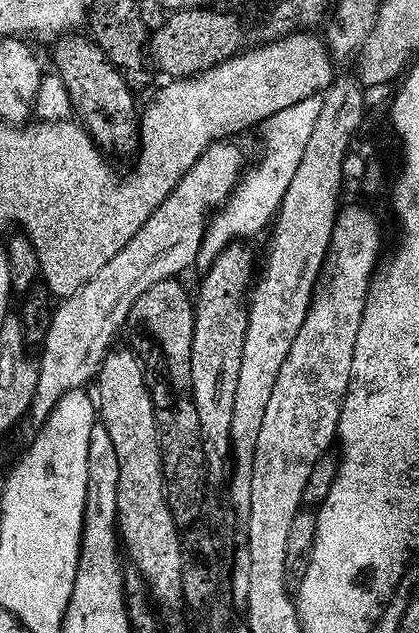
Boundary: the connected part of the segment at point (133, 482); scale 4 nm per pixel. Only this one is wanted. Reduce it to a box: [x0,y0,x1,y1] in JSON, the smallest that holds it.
[97,348,184,605]

